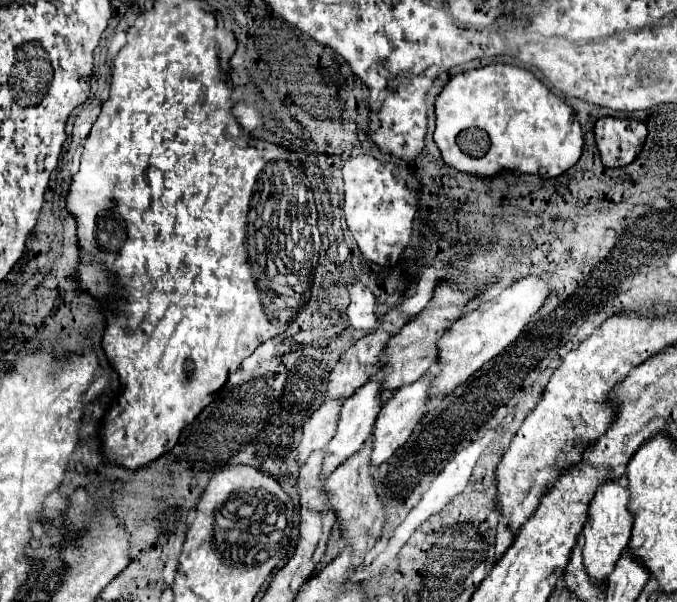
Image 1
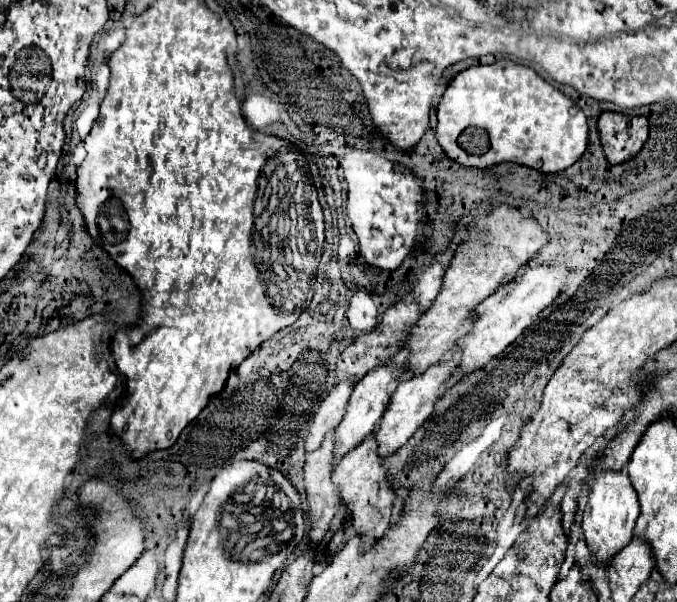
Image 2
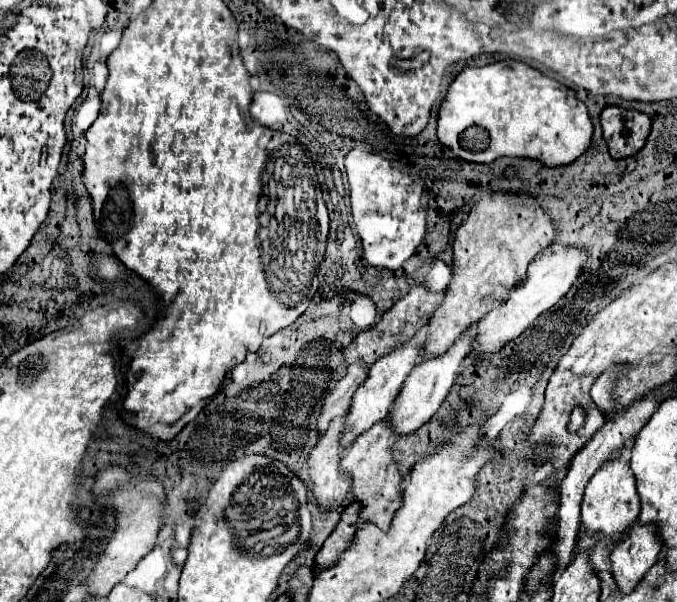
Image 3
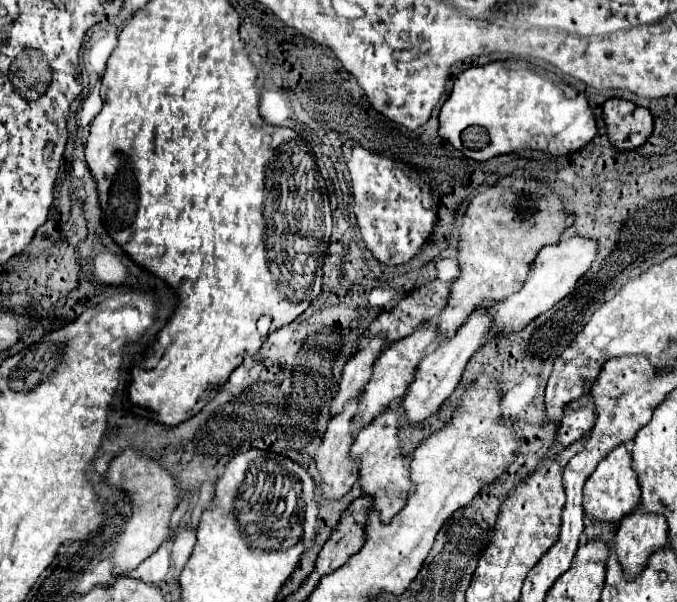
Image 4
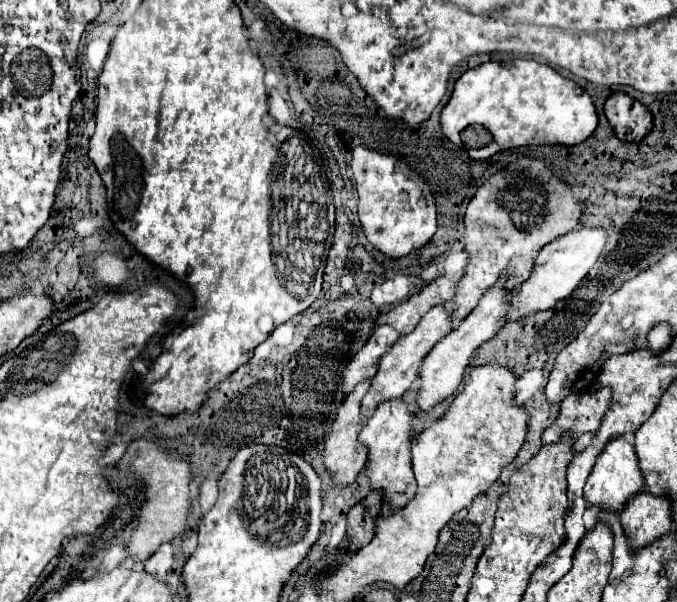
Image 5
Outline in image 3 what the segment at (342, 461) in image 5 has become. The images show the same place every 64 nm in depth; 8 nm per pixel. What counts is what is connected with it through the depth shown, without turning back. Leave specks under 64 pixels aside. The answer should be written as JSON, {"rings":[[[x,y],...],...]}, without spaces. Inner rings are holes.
{"rings":[[[344,416],[330,422],[326,434],[308,454],[308,472],[312,480],[312,494],[320,508],[330,510],[344,506],[346,494],[350,492],[350,478],[338,472],[342,450],[338,446]]]}

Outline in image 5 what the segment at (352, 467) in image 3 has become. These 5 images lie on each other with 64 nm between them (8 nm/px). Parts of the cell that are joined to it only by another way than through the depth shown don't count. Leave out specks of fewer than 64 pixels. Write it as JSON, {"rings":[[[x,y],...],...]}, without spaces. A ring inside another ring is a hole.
{"rings":[[[388,400],[382,402],[372,418],[362,428],[358,442],[368,448],[368,460],[366,460],[366,476],[372,490],[382,490],[382,500],[390,506],[390,510],[400,510],[404,504],[416,494],[416,478],[412,474],[410,466],[410,424],[412,424],[412,412],[402,400]]]}

